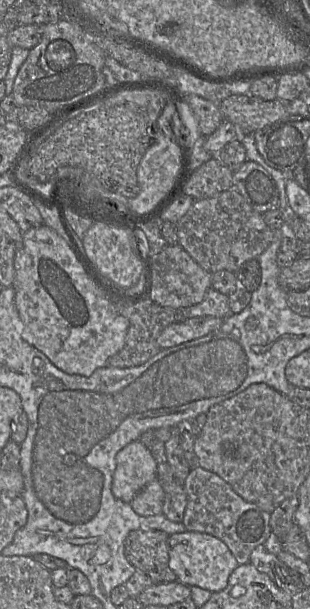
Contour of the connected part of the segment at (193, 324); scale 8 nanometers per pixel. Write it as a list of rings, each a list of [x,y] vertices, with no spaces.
[[[203,316],[173,323],[160,333],[157,343],[161,349],[166,349],[203,337],[218,329],[223,320],[221,318]]]

